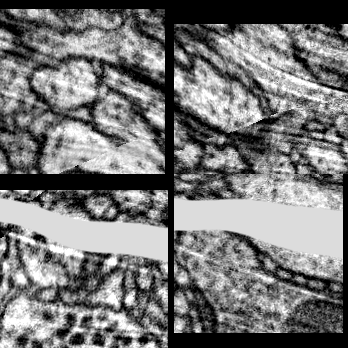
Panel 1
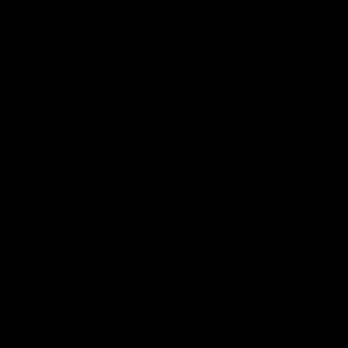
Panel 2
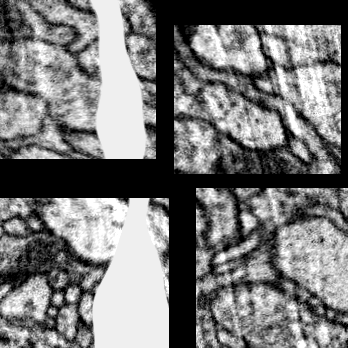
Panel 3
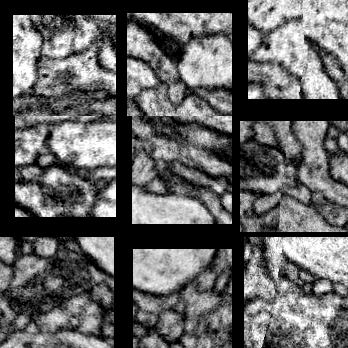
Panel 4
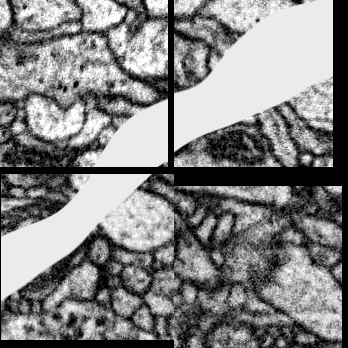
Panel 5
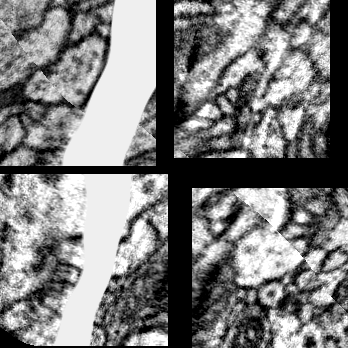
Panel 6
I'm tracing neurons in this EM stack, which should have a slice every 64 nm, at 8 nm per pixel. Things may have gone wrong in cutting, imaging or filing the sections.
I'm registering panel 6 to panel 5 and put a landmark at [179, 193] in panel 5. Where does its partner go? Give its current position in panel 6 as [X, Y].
[184, 125]

